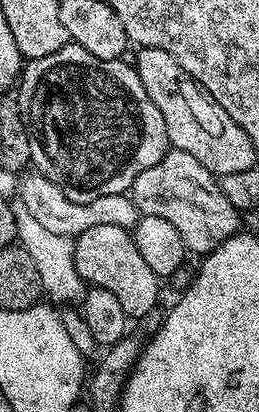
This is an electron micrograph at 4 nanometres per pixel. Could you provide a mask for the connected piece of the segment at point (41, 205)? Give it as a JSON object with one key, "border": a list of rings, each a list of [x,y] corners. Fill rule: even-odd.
{"border":[[[26,172],[21,179],[20,204],[25,205],[27,211],[31,211],[31,215],[34,216],[37,223],[47,227],[47,231],[51,231],[55,235],[75,239],[80,233],[91,227],[103,227],[103,223],[111,223],[111,227],[132,230],[138,221],[139,214],[133,198],[124,193],[103,195],[103,199],[91,199],[91,203],[75,203],[71,199],[67,199],[67,195],[63,195],[61,188],[55,183],[51,183],[51,179],[47,179],[39,172]]]}

